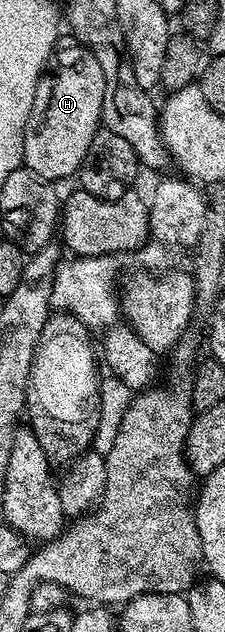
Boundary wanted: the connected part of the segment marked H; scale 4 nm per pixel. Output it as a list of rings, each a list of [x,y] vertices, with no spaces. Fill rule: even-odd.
[[[70,43],[70,48],[58,47],[56,59],[61,59],[61,65],[48,74],[42,75],[35,90],[35,102],[25,127],[23,138],[23,164],[31,169],[42,180],[58,182],[68,176],[76,177],[83,166],[83,158],[87,158],[87,150],[91,146],[91,138],[95,138],[97,129],[102,127],[101,111],[103,110],[103,66],[80,44]]]

